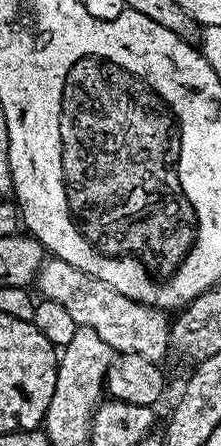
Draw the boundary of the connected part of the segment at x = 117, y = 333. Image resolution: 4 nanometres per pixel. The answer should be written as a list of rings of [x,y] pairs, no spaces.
[[[49,257],[44,262],[34,286],[37,291],[41,290],[39,293],[43,297],[54,300],[54,304],[62,304],[77,326],[98,332],[116,354],[146,356],[146,360],[157,364],[169,357],[170,318],[165,311],[130,300],[130,296],[122,296],[122,292],[110,288],[110,284],[82,272],[82,268],[74,268],[74,264],[66,264],[61,258]]]

